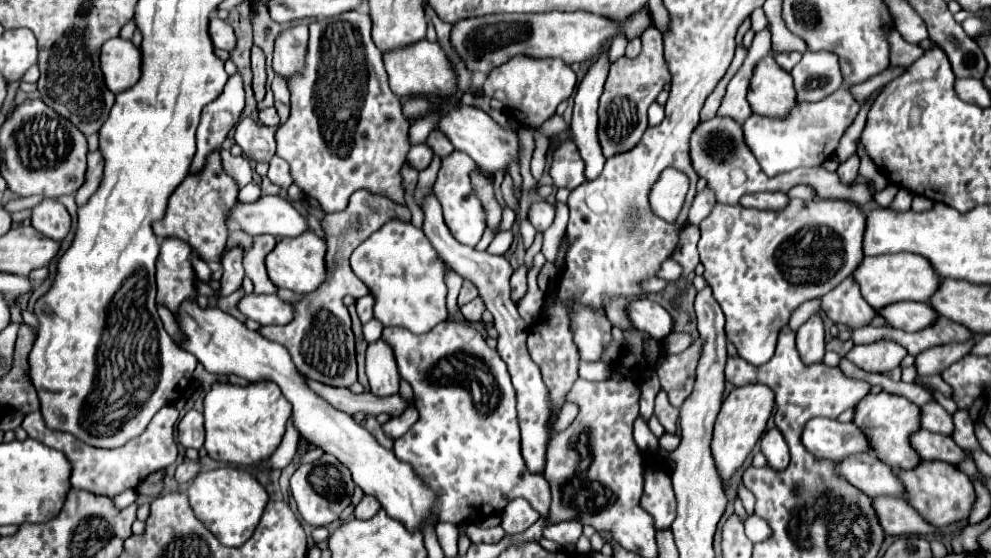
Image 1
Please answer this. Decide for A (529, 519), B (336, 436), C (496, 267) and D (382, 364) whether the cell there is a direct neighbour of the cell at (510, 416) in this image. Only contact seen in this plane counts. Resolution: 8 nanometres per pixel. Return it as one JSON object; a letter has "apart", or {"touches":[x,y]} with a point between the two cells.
{"A":{"touches":[526,501]},"B":{"touches":[421,480]},"C":{"touches":[517,414]},"D":{"touches":[394,356]}}

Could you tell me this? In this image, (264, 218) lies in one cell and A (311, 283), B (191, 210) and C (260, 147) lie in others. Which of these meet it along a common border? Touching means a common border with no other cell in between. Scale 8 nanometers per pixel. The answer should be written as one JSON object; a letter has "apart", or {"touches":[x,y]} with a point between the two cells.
{"A":{"touches":[292,237]},"B":{"touches":[229,213]},"C":"apart"}

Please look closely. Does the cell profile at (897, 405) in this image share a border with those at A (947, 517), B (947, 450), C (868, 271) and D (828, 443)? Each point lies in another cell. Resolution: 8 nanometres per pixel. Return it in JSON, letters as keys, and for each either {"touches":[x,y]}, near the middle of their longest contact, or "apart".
{"A":{"touches":[909,468]},"B":{"touches":[912,447]},"C":"apart","D":{"touches":[862,433]}}

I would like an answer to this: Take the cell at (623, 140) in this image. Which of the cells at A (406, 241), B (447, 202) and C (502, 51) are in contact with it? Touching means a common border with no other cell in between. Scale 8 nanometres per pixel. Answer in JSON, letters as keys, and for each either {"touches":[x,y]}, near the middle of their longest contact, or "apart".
{"A":"apart","B":"apart","C":{"touches":[644,30]}}

